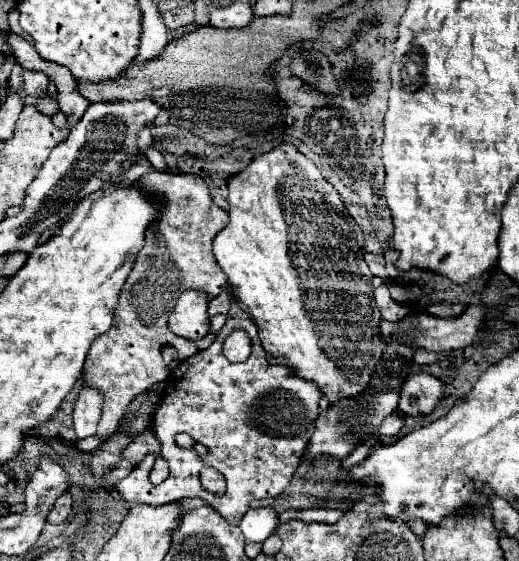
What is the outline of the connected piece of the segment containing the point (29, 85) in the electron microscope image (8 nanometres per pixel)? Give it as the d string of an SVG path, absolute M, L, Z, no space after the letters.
M21 68L21 78L23 78L23 90L25 90L27 96L37 96L37 98L47 96L49 78L43 72L39 72L39 70L23 70Z

